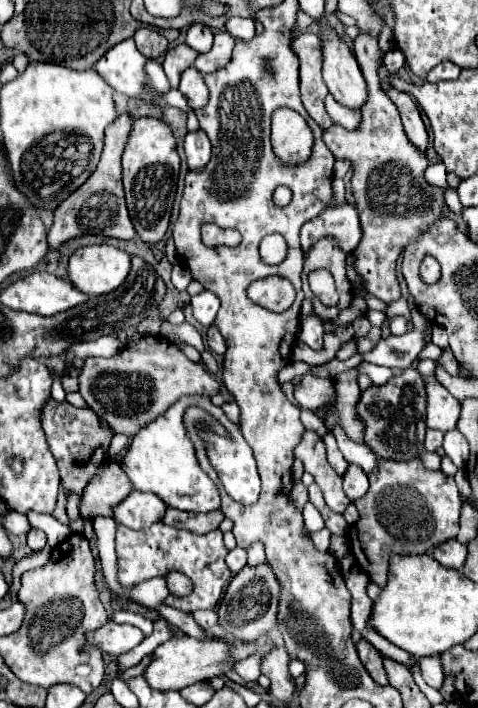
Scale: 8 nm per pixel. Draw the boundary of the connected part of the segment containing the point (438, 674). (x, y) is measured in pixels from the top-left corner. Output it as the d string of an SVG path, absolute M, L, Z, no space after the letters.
M422 657L420 659L420 669L422 669L422 677L424 681L438 689L442 687L442 679L444 679L444 671L442 671L442 661L440 657Z

